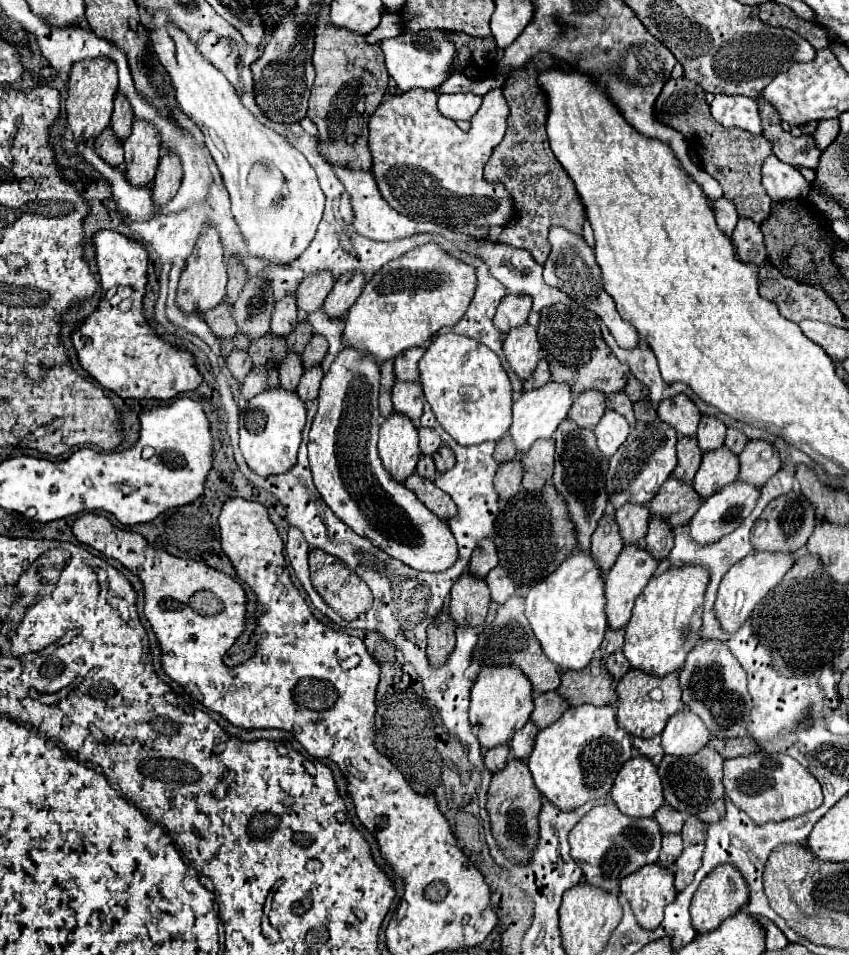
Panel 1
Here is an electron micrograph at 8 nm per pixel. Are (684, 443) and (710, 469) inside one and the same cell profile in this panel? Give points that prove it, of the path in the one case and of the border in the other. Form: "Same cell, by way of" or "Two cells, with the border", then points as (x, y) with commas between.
Two cells, with the border (691, 484), (691, 482), (694, 480), (694, 477), (696, 476), (696, 473), (698, 472), (698, 469), (700, 468), (703, 452)

